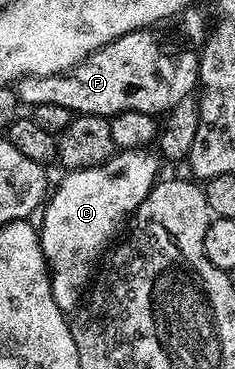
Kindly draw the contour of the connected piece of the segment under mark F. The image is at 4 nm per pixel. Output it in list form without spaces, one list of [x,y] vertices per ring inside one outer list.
[[[150,29],[128,33],[96,49],[61,75],[30,75],[26,79],[19,79],[16,94],[23,104],[30,103],[31,108],[64,105],[64,109],[80,115],[109,117],[135,111],[158,117],[169,113],[182,99],[191,98],[195,94],[198,87],[199,52],[177,47],[153,33]]]

